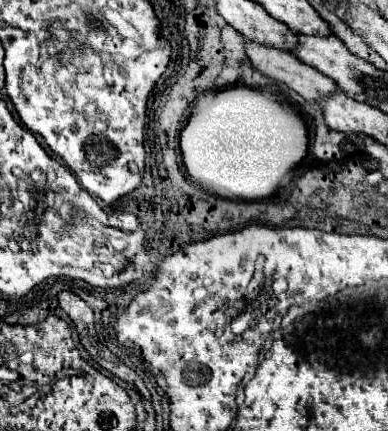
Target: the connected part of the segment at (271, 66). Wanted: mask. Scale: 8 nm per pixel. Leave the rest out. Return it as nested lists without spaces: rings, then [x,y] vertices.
[[[248,40],[244,50],[246,50],[252,66],[260,74],[286,84],[296,94],[300,94],[304,100],[314,102],[338,88],[334,80],[326,78],[312,66],[300,62],[292,52],[268,48],[264,44],[256,44],[254,40]]]

